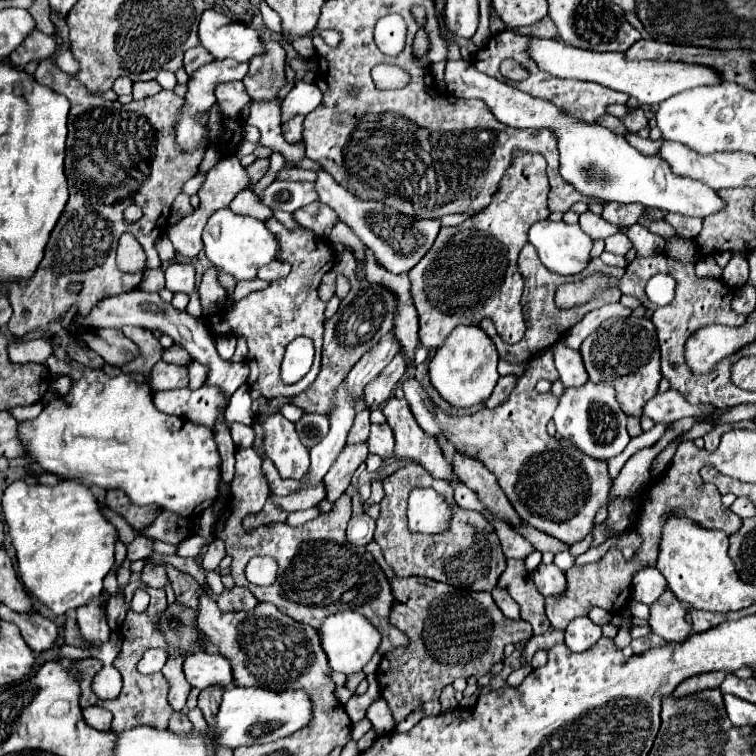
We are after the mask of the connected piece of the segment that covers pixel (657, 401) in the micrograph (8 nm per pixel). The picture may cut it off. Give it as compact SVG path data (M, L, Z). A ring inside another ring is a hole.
M666 390L662 394L656 394L652 400L646 402L644 406L644 414L650 416L654 422L676 422L680 418L686 418L686 416L698 416L712 412L715 407L711 404L707 406L692 406L680 392L676 390Z

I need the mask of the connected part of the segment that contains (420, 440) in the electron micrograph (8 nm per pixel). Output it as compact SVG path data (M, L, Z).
M390 398L382 412L386 414L386 420L396 438L396 450L394 450L396 458L402 456L412 458L418 464L422 464L434 478L446 480L450 484L458 480L456 474L452 472L452 464L444 460L442 450L436 444L436 438L420 430L406 400Z

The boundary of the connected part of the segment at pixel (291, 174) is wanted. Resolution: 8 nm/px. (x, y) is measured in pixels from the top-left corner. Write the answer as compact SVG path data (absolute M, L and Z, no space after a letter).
M294 166L294 168L282 168L276 178L280 178L280 180L312 180L314 182L316 180L316 172L302 170L302 168Z

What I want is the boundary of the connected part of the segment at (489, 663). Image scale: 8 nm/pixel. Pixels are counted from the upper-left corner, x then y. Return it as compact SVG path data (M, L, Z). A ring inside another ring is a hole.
M386 570L392 584L394 606L390 624L408 634L410 646L384 654L376 678L380 678L382 698L388 702L394 720L404 720L414 708L428 700L438 700L444 686L456 678L482 678L504 656L504 646L532 638L532 626L524 620L510 620L498 610L488 592L458 590L428 578L400 578Z

